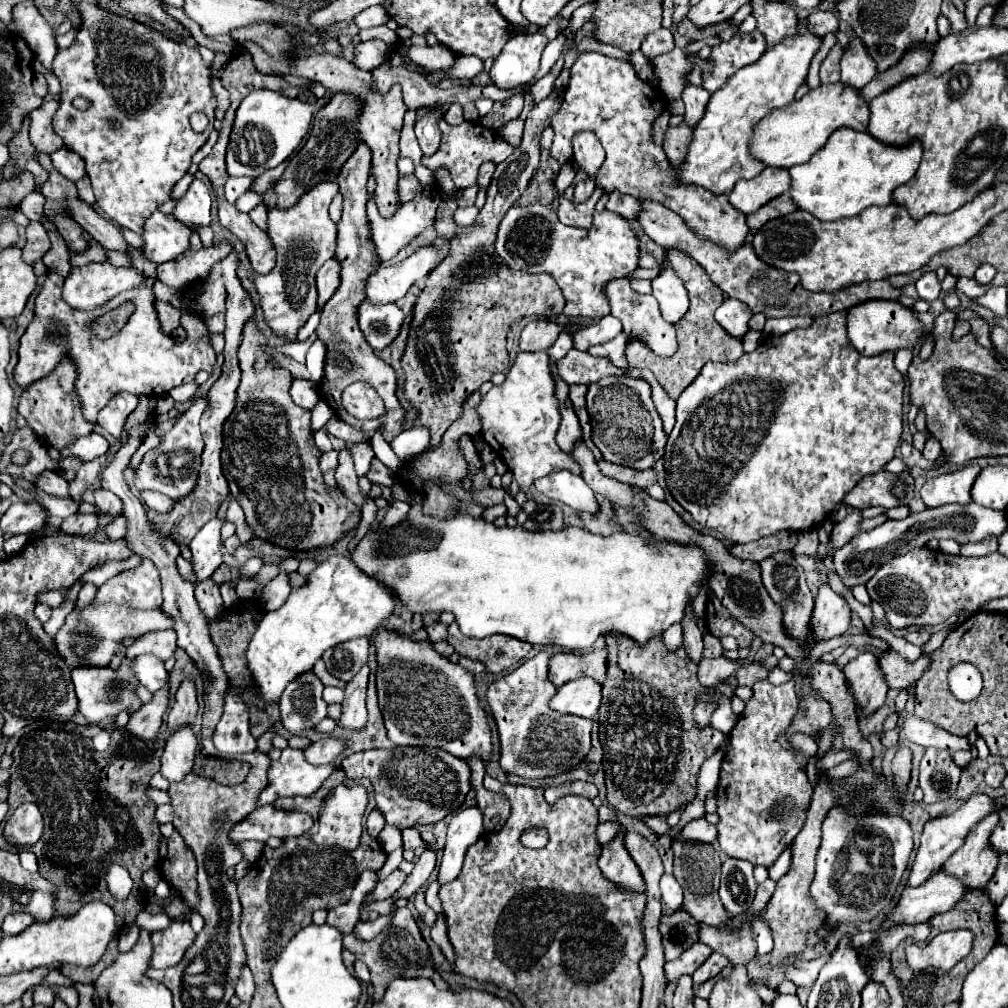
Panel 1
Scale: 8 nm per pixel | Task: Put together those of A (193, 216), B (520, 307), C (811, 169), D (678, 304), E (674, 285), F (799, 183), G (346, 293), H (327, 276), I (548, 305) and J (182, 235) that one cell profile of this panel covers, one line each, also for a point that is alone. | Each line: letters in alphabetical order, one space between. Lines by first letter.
A
B I
C F
D E
G
H
J

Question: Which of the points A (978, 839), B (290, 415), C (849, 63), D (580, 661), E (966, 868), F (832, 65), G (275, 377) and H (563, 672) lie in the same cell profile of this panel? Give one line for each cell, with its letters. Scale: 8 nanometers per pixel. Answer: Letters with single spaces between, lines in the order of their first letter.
A E
B G
C
D H
F

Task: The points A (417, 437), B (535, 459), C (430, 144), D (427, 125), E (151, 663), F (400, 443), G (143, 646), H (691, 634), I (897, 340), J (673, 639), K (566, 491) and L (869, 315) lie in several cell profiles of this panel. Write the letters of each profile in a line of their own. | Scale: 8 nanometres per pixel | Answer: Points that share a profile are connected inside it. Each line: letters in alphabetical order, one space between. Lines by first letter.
A F
B
C D
E
G
H
I L
J
K

